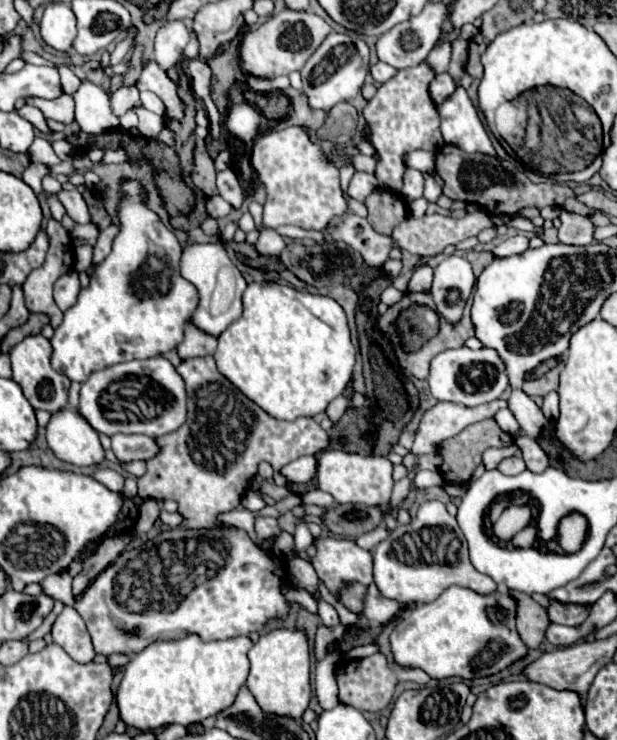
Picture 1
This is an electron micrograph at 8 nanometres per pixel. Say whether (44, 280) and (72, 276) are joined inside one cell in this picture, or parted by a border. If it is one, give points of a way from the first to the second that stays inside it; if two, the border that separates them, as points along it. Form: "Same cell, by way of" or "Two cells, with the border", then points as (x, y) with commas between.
Two cells, with the border (63, 313), (54, 300), (54, 284), (58, 278), (61, 278), (73, 269)

